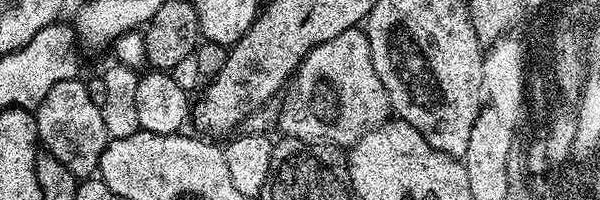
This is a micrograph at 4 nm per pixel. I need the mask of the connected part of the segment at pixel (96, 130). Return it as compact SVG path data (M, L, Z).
M74 79L72 81L60 81L47 91L47 99L38 105L35 110L37 119L37 140L43 146L44 152L50 153L67 171L71 171L78 179L89 179L98 172L101 164L103 151L108 147L111 140L107 127L103 123L100 105L91 103L91 95L87 91L85 81Z

